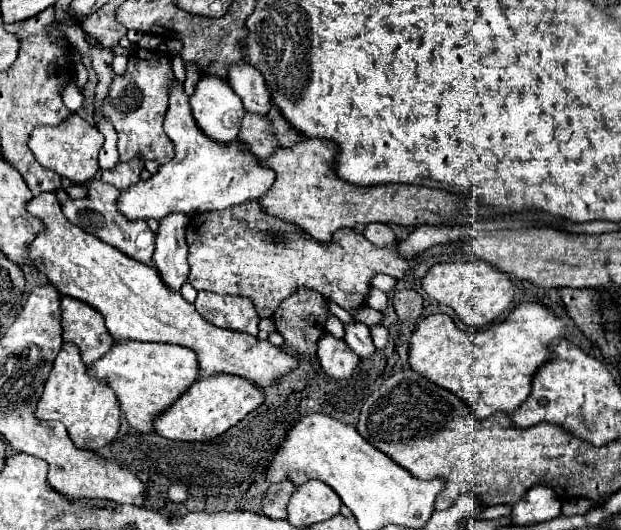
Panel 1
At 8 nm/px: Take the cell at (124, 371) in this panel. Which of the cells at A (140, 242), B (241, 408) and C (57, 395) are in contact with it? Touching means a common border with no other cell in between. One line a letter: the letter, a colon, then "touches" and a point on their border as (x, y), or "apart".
A: apart
B: touches (172, 405)
C: touches (110, 387)

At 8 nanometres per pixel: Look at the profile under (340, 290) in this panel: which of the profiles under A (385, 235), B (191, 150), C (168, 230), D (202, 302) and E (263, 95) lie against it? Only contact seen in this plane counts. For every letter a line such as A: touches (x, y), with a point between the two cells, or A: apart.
A: touches (374, 244)
B: touches (225, 209)
C: touches (188, 248)
D: touches (234, 295)
E: apart

